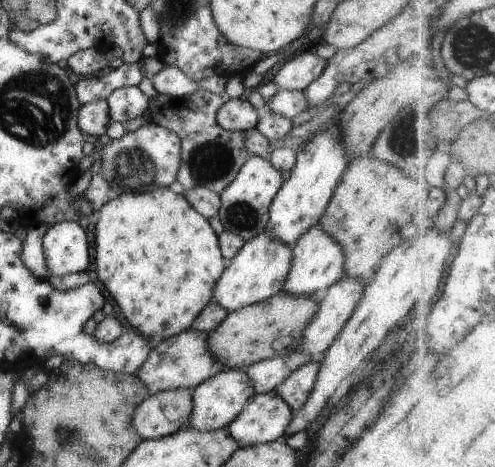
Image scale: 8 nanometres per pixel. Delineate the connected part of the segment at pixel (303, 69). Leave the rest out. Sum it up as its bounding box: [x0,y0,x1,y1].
[273,49,326,90]

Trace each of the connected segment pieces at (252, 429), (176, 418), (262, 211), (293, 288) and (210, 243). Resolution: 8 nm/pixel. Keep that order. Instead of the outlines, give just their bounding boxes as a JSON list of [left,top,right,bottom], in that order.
[[228,390,294,447],[132,388,192,441],[217,155,284,242],[282,222,344,296],[95,187,227,339]]

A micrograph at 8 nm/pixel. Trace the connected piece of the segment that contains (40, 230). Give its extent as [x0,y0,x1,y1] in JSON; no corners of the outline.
[20,224,51,279]

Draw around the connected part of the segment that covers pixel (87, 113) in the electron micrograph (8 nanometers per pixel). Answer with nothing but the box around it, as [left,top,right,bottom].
[78,100,111,140]

